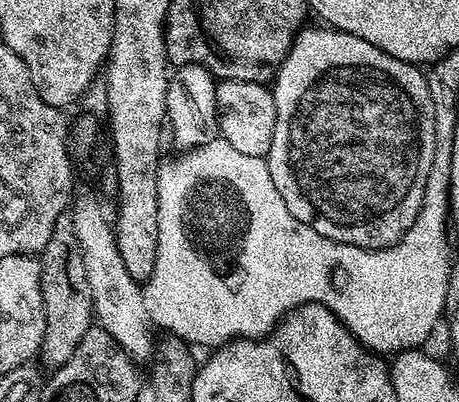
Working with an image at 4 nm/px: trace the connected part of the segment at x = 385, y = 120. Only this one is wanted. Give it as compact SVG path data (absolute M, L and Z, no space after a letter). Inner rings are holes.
M328 26L319 27L307 27L297 35L288 57L284 59L274 77L272 97L276 103L276 125L274 138L270 142L270 150L266 157L270 178L274 178L274 186L278 186L278 194L282 194L282 202L286 202L286 210L290 210L294 218L310 222L312 228L318 230L318 234L359 248L390 248L402 239L406 230L410 230L410 226L414 226L418 218L418 210L424 201L426 174L430 174L430 162L434 158L436 119L434 102L430 98L428 89L428 77L417 65L402 62L378 50L378 46L370 46L370 42L354 34L338 32Z

